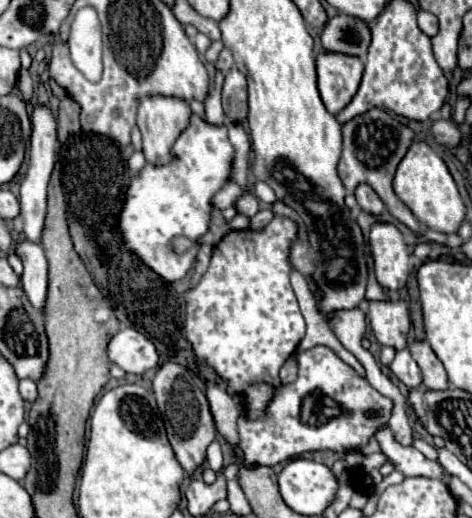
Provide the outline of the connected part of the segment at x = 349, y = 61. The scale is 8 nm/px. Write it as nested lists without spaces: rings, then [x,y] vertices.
[[[321,51],[317,53],[317,87],[325,109],[337,115],[355,97],[361,77],[363,61],[345,53]]]

